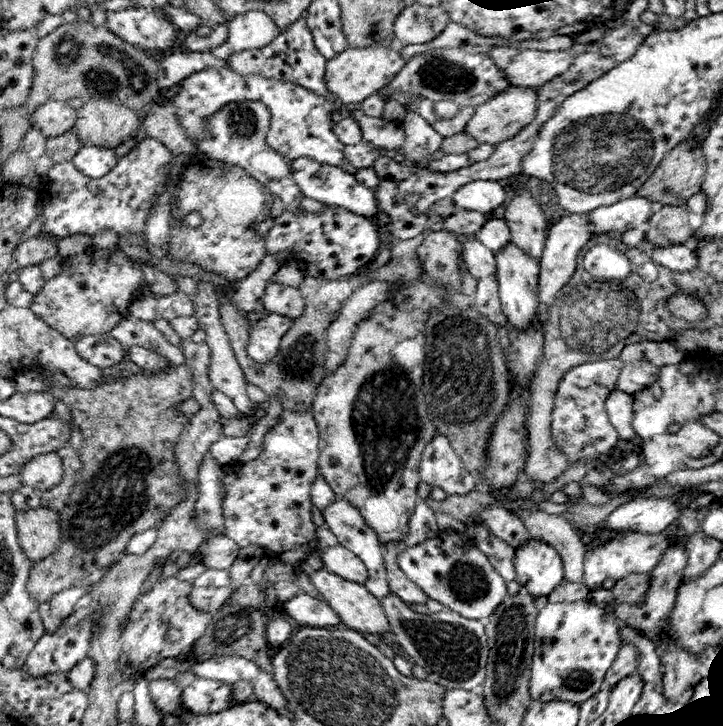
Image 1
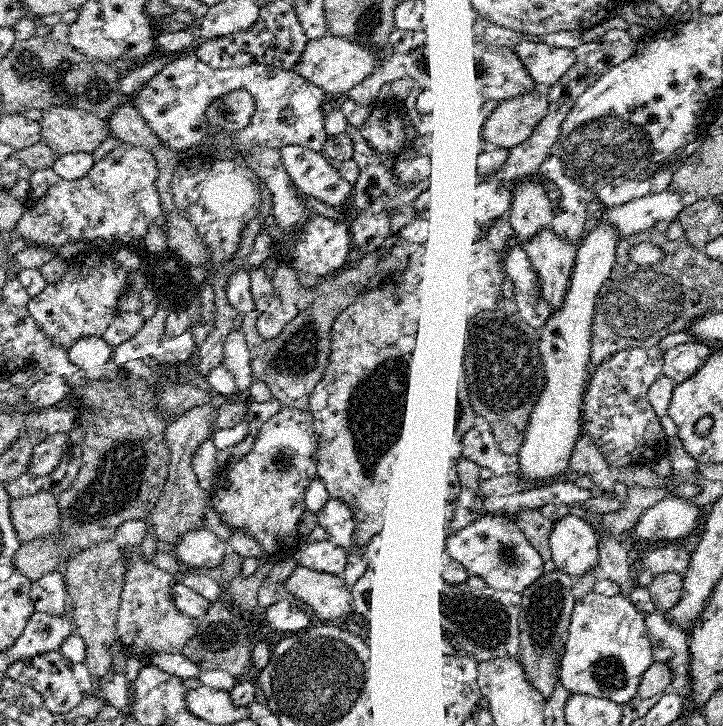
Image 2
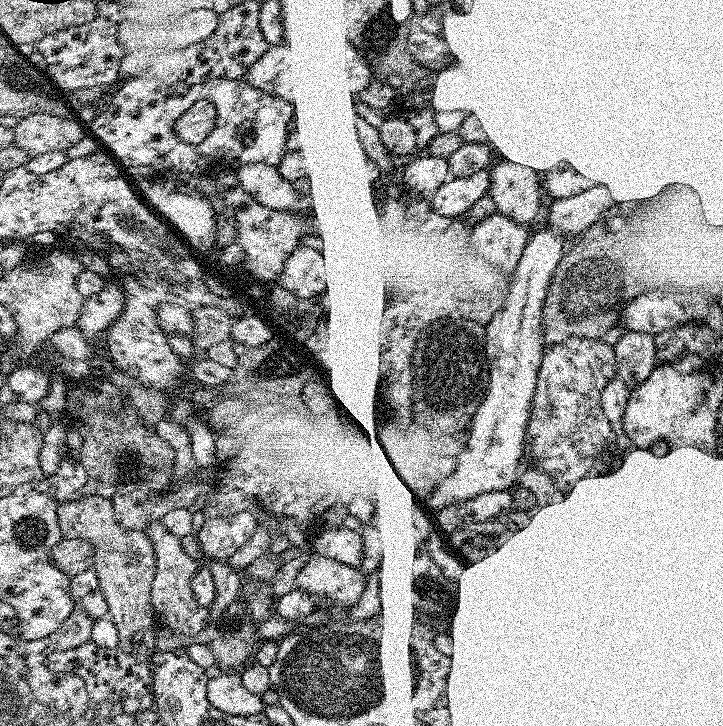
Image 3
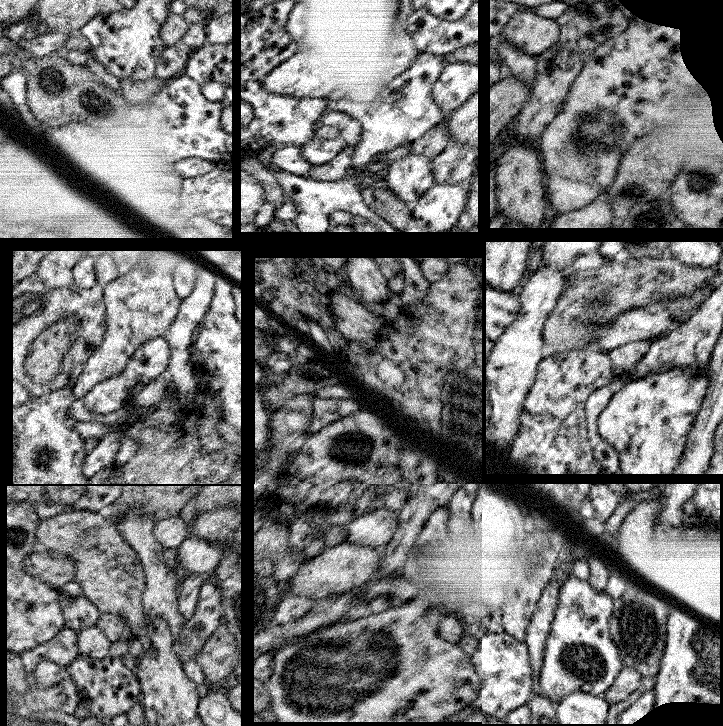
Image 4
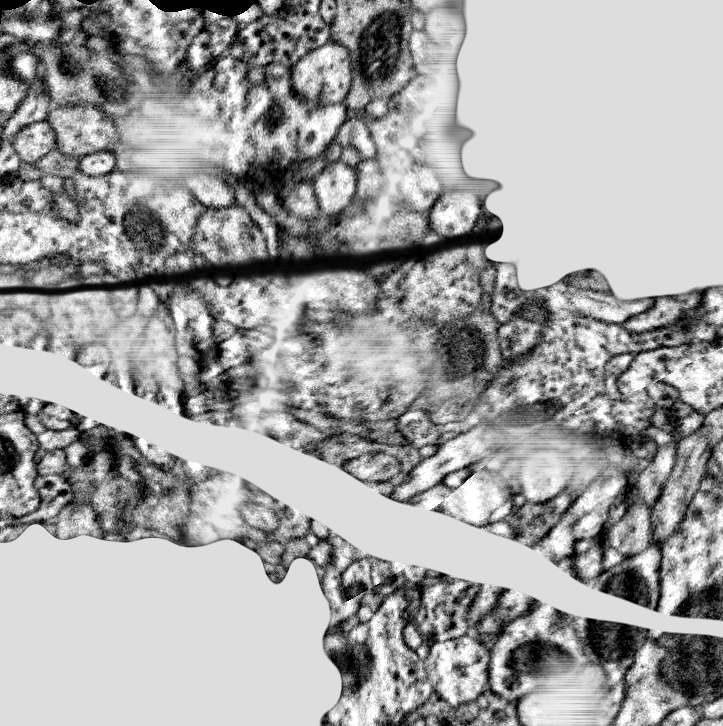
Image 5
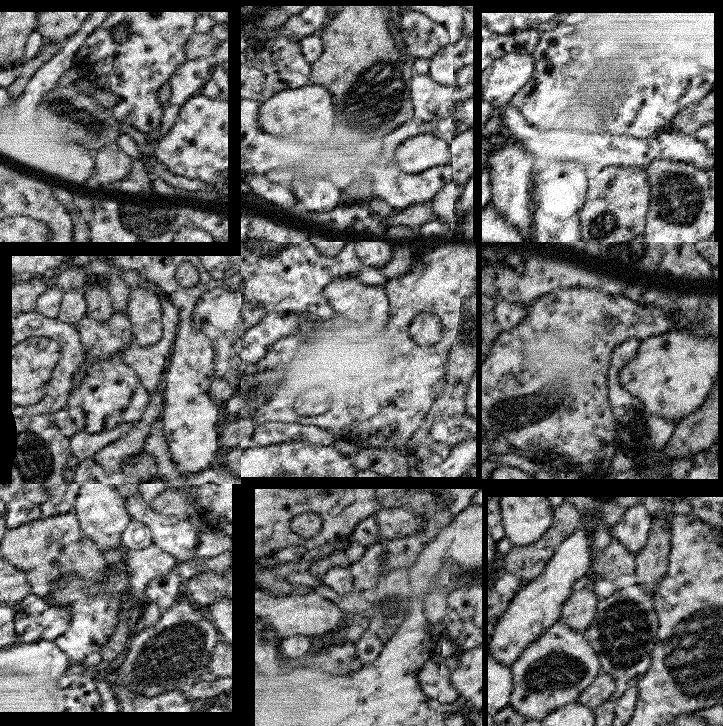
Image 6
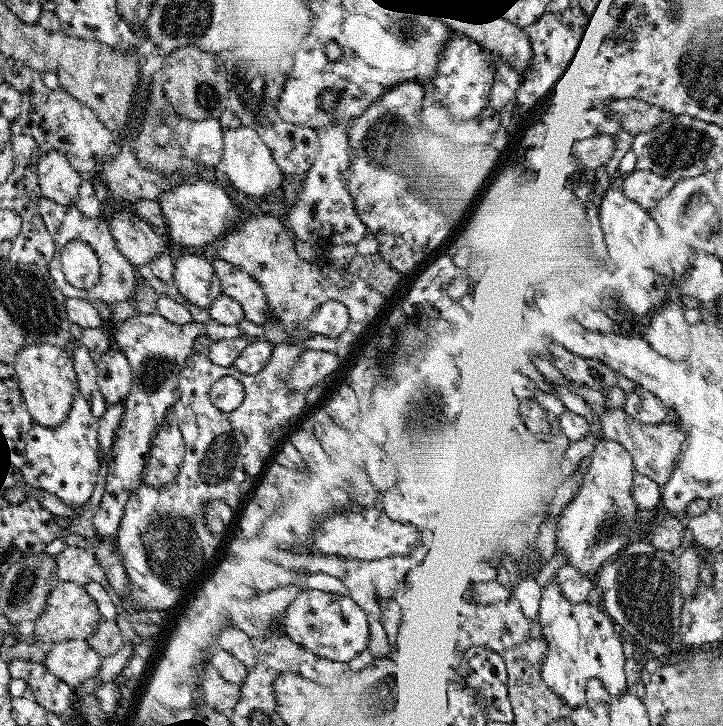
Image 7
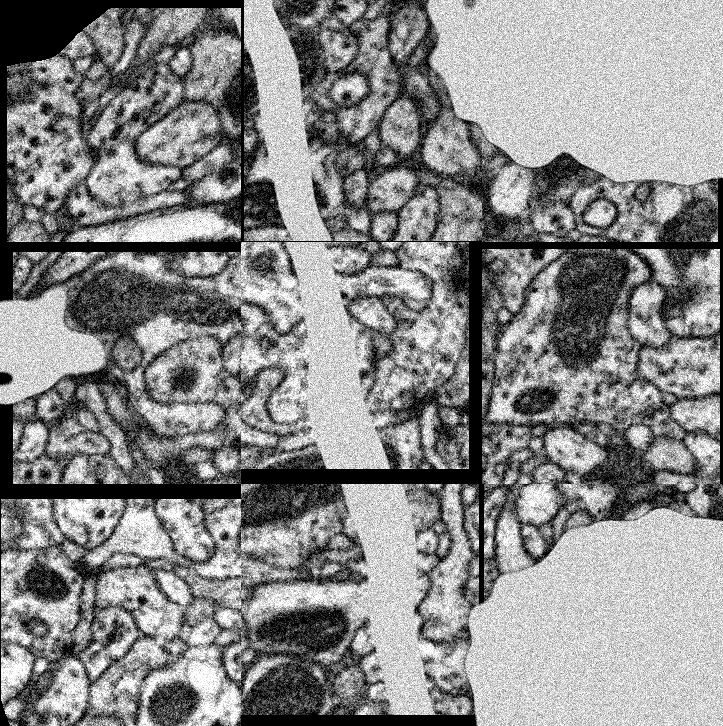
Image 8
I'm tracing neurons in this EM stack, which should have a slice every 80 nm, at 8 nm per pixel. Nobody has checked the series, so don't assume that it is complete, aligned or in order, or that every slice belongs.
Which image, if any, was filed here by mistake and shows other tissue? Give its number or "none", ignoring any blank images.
none

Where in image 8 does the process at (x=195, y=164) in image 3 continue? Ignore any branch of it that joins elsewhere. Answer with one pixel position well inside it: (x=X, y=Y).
(x=118, y=177)

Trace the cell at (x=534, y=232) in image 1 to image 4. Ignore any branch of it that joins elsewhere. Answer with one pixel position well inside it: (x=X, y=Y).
(x=520, y=179)

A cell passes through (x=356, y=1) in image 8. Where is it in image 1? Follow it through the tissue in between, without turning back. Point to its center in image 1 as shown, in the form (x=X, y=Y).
(x=414, y=24)

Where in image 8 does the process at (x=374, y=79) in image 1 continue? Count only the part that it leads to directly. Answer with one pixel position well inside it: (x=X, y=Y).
(x=184, y=137)

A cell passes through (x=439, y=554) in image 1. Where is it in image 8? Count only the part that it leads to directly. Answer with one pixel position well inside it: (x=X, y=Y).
(x=537, y=502)

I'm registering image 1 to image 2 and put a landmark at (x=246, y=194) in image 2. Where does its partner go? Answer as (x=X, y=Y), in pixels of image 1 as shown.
(x=259, y=203)

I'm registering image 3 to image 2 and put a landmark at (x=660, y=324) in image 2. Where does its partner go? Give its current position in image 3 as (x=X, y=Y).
(x=607, y=313)

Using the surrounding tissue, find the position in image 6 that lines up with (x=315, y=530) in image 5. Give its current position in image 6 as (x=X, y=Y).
(x=359, y=538)

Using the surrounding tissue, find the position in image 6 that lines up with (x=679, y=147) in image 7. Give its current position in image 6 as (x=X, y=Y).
(x=622, y=635)

